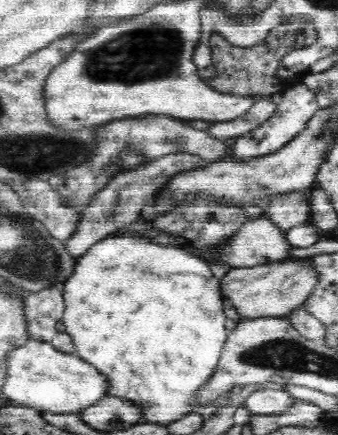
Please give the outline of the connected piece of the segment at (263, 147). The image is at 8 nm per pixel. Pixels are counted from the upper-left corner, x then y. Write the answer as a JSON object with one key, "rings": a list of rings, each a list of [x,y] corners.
{"rings":[[[294,84],[282,93],[282,100],[277,104],[274,114],[258,128],[239,136],[231,148],[231,155],[240,161],[250,161],[253,158],[269,155],[280,150],[287,142],[296,138],[302,130],[306,130],[307,122],[318,112],[319,106],[315,94],[304,84]]]}

